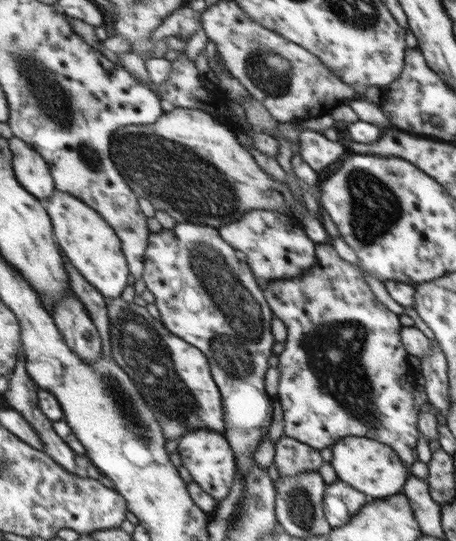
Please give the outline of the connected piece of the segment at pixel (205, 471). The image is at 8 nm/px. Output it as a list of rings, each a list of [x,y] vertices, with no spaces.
[[[196,430],[196,432],[187,432],[179,440],[177,453],[180,455],[182,465],[192,476],[192,480],[202,487],[218,502],[224,500],[234,484],[234,472],[236,472],[236,464],[234,464],[234,456],[230,450],[230,444],[227,438],[216,432],[208,432],[208,430]]]

